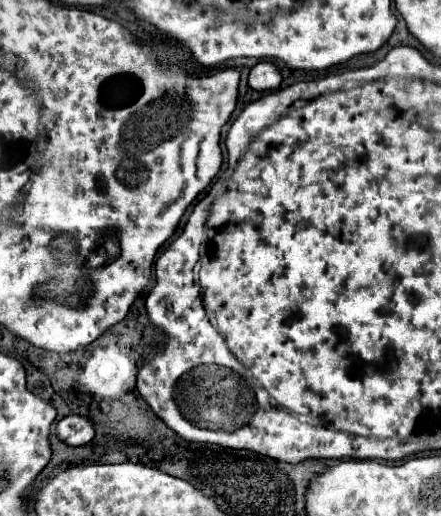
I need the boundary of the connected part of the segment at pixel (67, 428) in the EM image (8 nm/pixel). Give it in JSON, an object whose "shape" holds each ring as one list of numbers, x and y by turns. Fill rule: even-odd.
{"shape":[[68,415,68,417,60,419,56,431,58,431,58,437,70,447,88,445,96,433,92,421,82,415]]}

